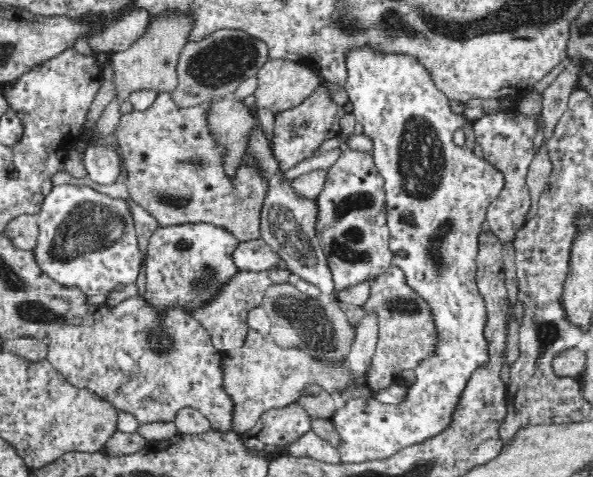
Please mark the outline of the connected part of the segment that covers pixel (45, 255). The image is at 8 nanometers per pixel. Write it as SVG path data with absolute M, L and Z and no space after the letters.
M54 186L45 196L41 210L36 214L40 230L38 243L33 248L39 266L56 282L64 286L76 286L82 293L108 297L122 285L136 283L140 274L140 250L136 244L136 232L132 214L122 200L112 200L104 194L96 194L90 186Z

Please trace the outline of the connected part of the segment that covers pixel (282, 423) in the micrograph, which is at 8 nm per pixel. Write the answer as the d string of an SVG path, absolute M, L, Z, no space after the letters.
M296 402L284 408L275 408L263 412L258 422L250 430L243 432L242 436L247 442L247 446L256 449L256 451L266 451L266 453L270 453L270 459L274 459L276 456L282 455L279 454L282 447L298 440L305 431L312 431L312 421L310 421L310 416L304 407Z

